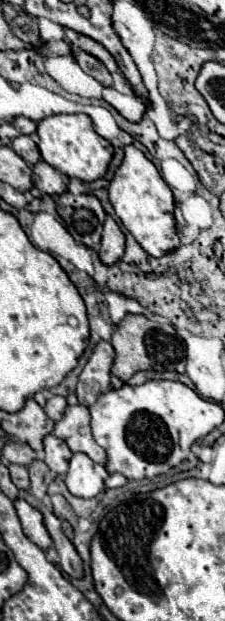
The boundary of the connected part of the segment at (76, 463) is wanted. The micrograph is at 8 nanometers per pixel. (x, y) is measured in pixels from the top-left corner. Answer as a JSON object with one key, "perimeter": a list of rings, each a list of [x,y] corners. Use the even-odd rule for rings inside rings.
{"perimeter":[[[75,453],[71,457],[69,471],[65,475],[65,485],[75,497],[95,497],[103,491],[103,481],[107,479],[107,469],[99,467],[85,453]]]}

